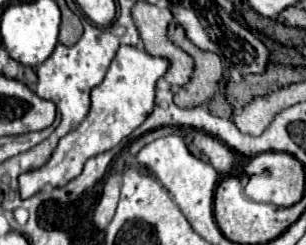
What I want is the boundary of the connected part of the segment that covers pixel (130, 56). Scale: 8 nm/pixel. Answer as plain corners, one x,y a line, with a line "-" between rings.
121,46
99,86
91,90
91,110
77,130
63,136
53,152
51,160
33,172
25,172
19,176
19,192
21,198
29,198
37,194
43,186
65,186
69,180
77,178
85,166
85,162
101,152
111,150
123,138
127,138
145,118
153,112
155,106
155,88
157,80
165,76
169,70
169,60
151,56
145,50
137,50
135,46

